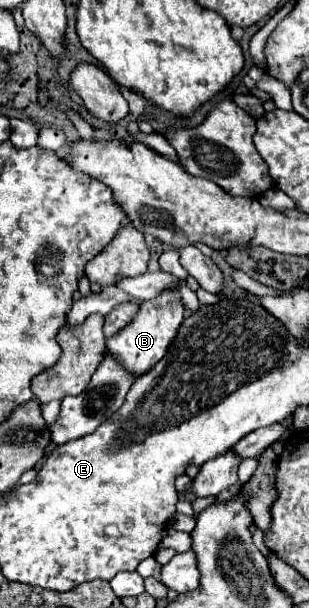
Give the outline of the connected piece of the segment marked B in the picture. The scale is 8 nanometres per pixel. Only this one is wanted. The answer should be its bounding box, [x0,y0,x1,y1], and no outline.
[107,290,185,374]

